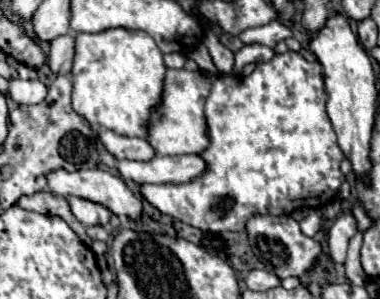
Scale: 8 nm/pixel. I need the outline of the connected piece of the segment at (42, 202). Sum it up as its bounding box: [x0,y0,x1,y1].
[17,191,91,245]

